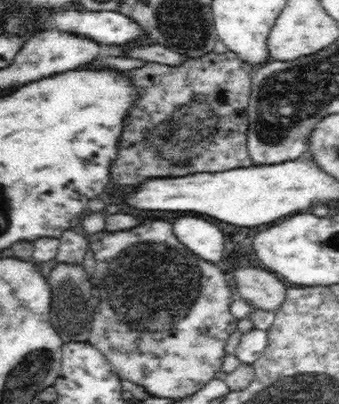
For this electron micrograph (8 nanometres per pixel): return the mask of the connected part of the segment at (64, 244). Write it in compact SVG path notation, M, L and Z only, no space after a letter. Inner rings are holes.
M72 229L66 230L60 237L58 252L52 260L42 262L40 270L44 277L49 277L50 272L58 263L82 265L84 254L88 250L89 241L85 234L76 234Z

